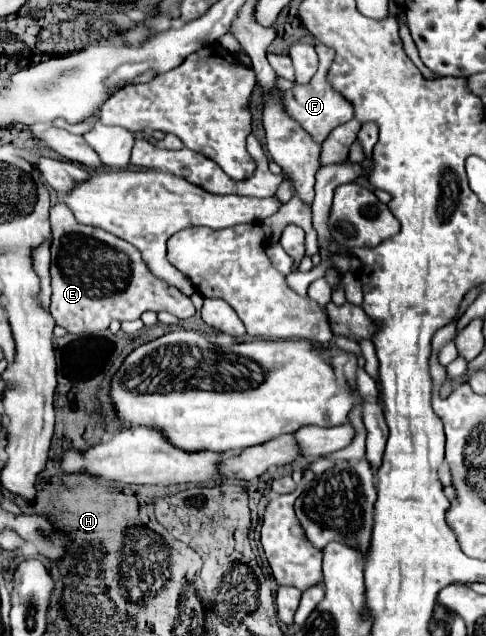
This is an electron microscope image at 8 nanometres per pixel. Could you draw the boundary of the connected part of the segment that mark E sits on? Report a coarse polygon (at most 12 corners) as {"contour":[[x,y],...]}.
{"contour":[[50,208],[56,324],[194,306],[126,240]]}

